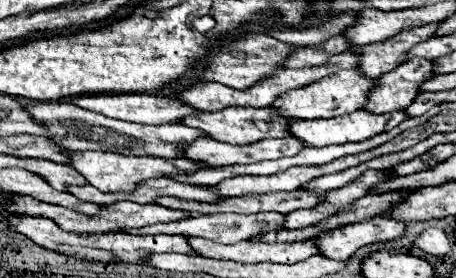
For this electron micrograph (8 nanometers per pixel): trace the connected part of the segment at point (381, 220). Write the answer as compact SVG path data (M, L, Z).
M376 217L364 223L352 223L320 233L312 241L316 241L316 247L320 247L318 253L324 255L326 259L346 261L360 247L376 241L398 239L402 233L404 233L404 223L386 217Z

